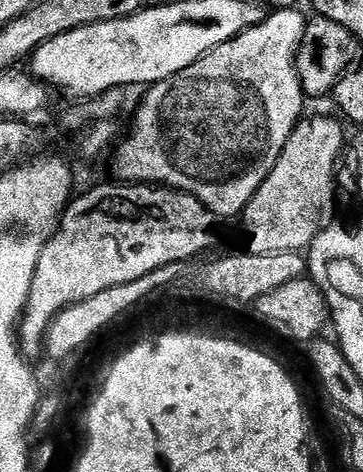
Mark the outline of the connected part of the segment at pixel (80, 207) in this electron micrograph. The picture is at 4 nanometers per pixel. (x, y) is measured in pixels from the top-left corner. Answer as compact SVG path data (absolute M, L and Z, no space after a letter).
M162 185L115 186L119 187L95 187L80 199L72 198L50 236L52 239L43 243L43 251L33 273L33 285L17 328L19 349L24 356L32 357L44 350L47 327L54 316L67 307L94 297L105 289L137 281L170 262L191 261L194 255L210 249L215 239L217 216L201 201L197 201L197 197L186 195L184 191L172 191Z

